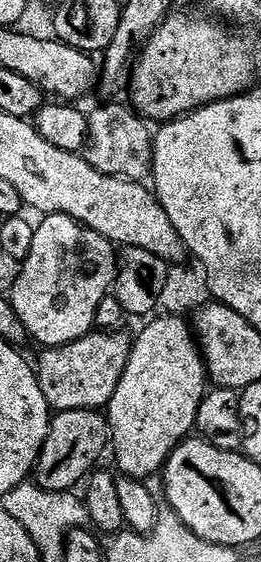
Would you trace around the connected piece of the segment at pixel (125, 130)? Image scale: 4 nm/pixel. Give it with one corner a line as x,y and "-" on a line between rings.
110,109
102,114
91,112
89,119
88,139
84,150
86,162
96,171
109,177
124,177
128,181
145,182
151,176
154,164
151,126
137,113
125,113
122,109

